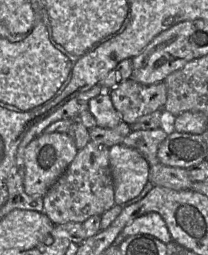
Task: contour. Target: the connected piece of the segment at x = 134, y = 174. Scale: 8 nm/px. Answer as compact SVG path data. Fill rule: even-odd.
M123 144L110 147L109 165L115 204L122 205L135 198L149 182L150 165L136 149Z

